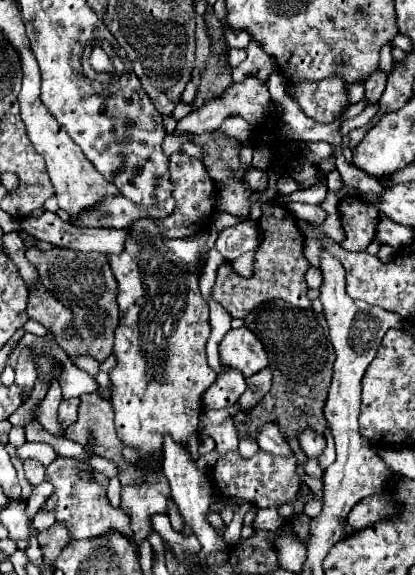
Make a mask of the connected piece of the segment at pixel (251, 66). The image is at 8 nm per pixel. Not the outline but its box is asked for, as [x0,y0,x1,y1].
[232,43,276,81]

